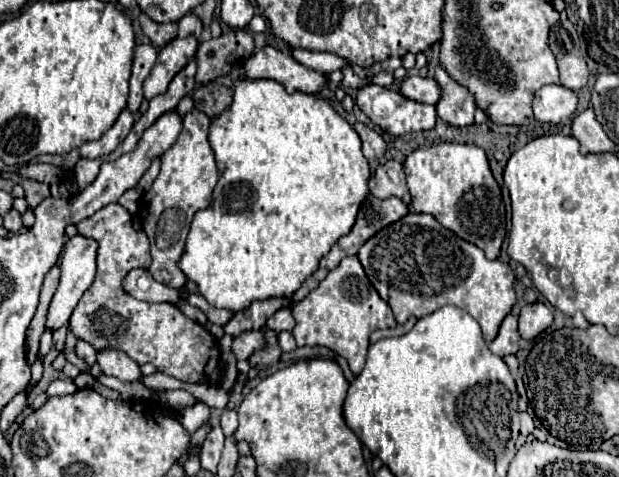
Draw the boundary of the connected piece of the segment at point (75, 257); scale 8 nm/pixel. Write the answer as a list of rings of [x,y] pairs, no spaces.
[[[75,234],[73,238],[67,240],[65,248],[63,248],[63,256],[61,256],[61,282],[59,288],[51,300],[49,306],[49,316],[47,316],[47,326],[51,330],[57,330],[59,326],[69,322],[69,316],[73,312],[73,308],[77,306],[79,298],[83,296],[83,292],[91,286],[93,276],[95,276],[95,258],[97,258],[97,248],[99,244],[93,238],[85,238],[83,234]]]

